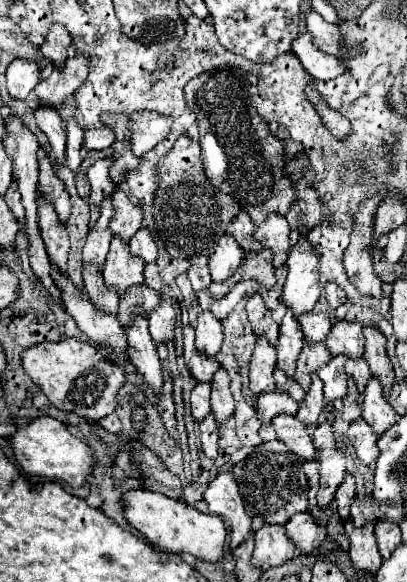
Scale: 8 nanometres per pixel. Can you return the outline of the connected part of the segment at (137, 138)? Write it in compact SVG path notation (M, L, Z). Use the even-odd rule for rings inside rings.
M141 111L131 117L131 151L135 157L143 157L147 151L151 151L159 141L163 141L169 135L173 119L153 113L153 111Z

